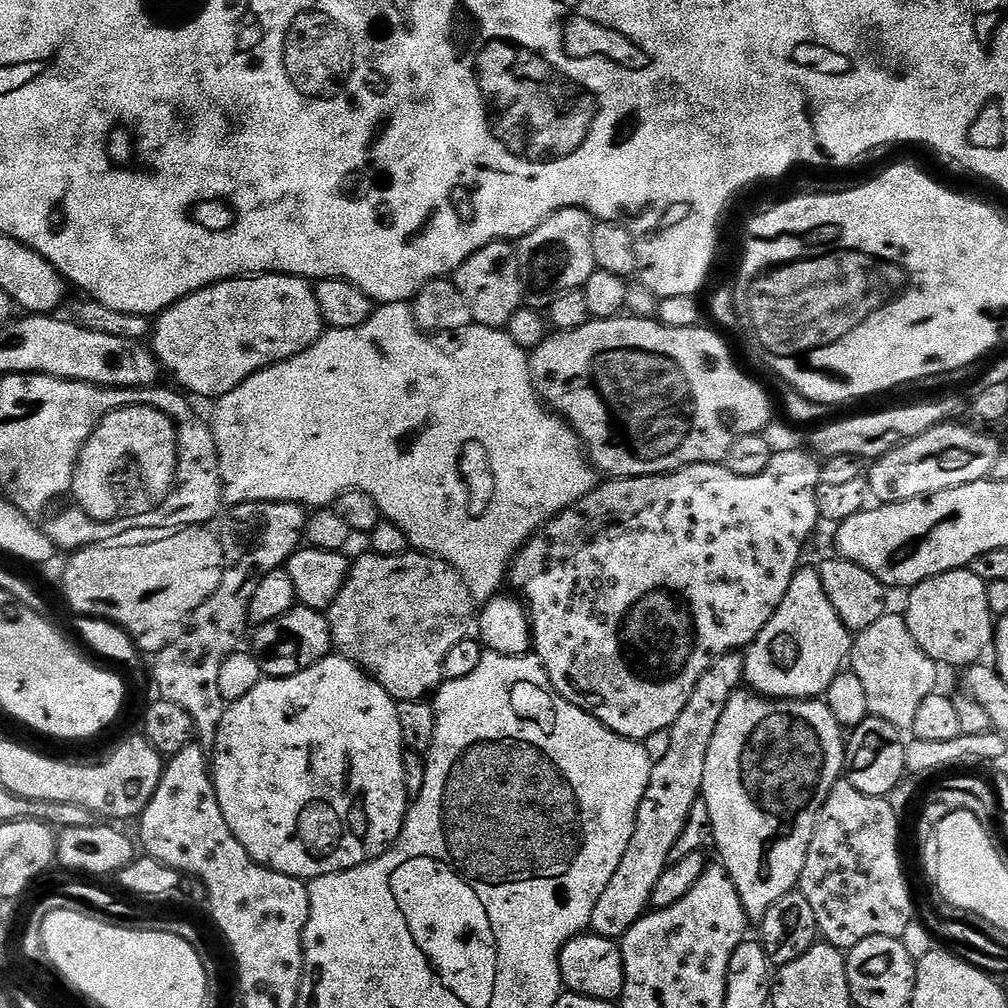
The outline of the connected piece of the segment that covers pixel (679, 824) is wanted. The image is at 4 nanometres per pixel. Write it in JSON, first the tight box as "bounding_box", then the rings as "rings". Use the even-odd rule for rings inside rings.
{"bounding_box":[590,650,745,941],"rings":[[[737,650],[724,656],[716,657],[716,661],[698,678],[698,686],[694,686],[694,694],[690,694],[690,702],[682,706],[682,714],[678,714],[670,734],[670,750],[652,765],[650,782],[646,786],[646,794],[642,794],[642,802],[638,806],[634,838],[630,838],[630,846],[626,846],[626,854],[622,854],[622,862],[618,862],[618,870],[614,870],[614,878],[606,882],[606,890],[602,890],[602,898],[594,902],[594,914],[590,914],[590,928],[597,936],[605,936],[614,941],[634,926],[649,911],[654,885],[668,868],[670,850],[674,850],[674,842],[686,830],[686,822],[690,818],[690,810],[694,810],[694,802],[702,799],[702,778],[706,774],[706,754],[710,754],[710,742],[714,742],[714,730],[718,730],[718,722],[722,722],[722,714],[735,692],[741,691],[744,678],[745,653]]]}

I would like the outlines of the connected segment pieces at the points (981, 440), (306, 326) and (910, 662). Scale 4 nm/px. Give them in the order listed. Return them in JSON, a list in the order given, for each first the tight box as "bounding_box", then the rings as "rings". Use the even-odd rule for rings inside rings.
[{"bounding_box":[866,423,1002,504],"rings":[[[952,423],[934,426],[926,430],[926,434],[899,444],[885,456],[871,461],[869,468],[872,469],[866,472],[869,493],[875,499],[877,496],[880,504],[897,504],[910,498],[929,496],[938,490],[989,479],[1002,447],[1001,441],[984,432]]]},{"bounding_box":[150,274,325,398],"rings":[[[253,274],[235,280],[220,280],[171,304],[155,317],[150,347],[160,359],[163,371],[167,375],[169,372],[185,393],[193,397],[219,398],[230,394],[230,390],[246,382],[246,378],[254,373],[302,354],[302,350],[306,350],[325,330],[315,287],[303,276]]]},{"bounding_box":[850,612,939,732],"rings":[[[898,612],[885,613],[873,626],[855,635],[850,668],[865,687],[869,715],[890,722],[903,732],[912,728],[923,699],[939,687],[939,665],[914,641],[903,615]]]}]

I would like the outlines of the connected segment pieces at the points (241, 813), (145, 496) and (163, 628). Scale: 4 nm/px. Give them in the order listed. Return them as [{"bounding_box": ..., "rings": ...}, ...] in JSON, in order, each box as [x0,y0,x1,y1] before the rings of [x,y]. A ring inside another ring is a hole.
[{"bounding_box":[210,654,410,882],"rings":[[[330,654],[319,660],[314,666],[302,670],[293,676],[279,678],[261,678],[258,686],[246,694],[246,698],[231,701],[222,714],[220,729],[216,735],[216,743],[210,752],[210,771],[212,781],[218,794],[218,806],[222,806],[222,814],[226,818],[226,826],[242,842],[244,849],[260,864],[273,868],[295,880],[311,882],[319,876],[345,872],[351,868],[362,866],[374,858],[378,858],[387,848],[391,848],[404,829],[404,822],[410,807],[410,797],[406,790],[406,774],[404,773],[404,739],[402,726],[398,726],[397,701],[392,695],[373,680],[363,668],[353,660],[339,654]]]},{"bounding_box":[78,402,176,526],"rings":[[[122,402],[112,408],[108,418],[100,418],[100,428],[82,454],[82,478],[78,514],[86,514],[92,524],[118,526],[132,522],[132,514],[146,512],[168,498],[170,476],[174,470],[176,424],[168,412],[147,404]]]},{"bounding_box":[62,526,224,654],"rings":[[[193,526],[164,534],[161,540],[148,540],[145,544],[128,542],[105,542],[83,547],[83,556],[76,560],[67,557],[64,564],[64,588],[62,594],[84,608],[85,614],[112,616],[110,623],[120,620],[124,628],[132,628],[132,638],[137,649],[155,654],[165,648],[176,635],[181,624],[218,590],[224,573],[224,551],[220,537],[208,526]]]}]

